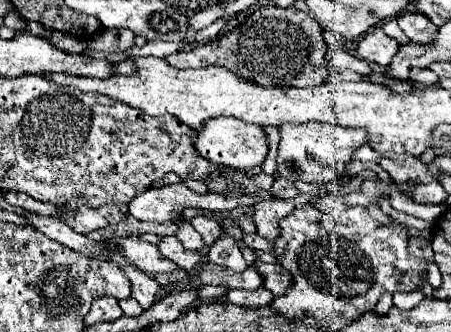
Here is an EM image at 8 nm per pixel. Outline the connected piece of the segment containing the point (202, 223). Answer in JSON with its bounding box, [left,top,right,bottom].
[191,215,219,247]

